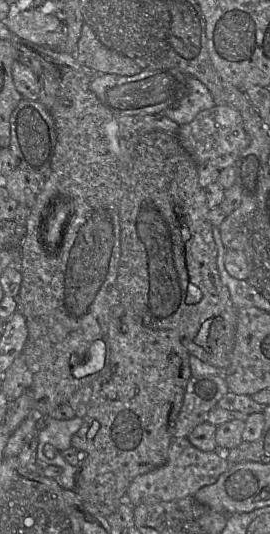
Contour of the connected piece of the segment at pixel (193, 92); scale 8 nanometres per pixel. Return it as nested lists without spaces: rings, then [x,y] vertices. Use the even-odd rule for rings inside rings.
[[[189,76],[187,84],[188,94],[179,102],[180,107],[169,107],[161,112],[180,126],[192,122],[200,112],[216,105],[211,92],[199,79]]]

